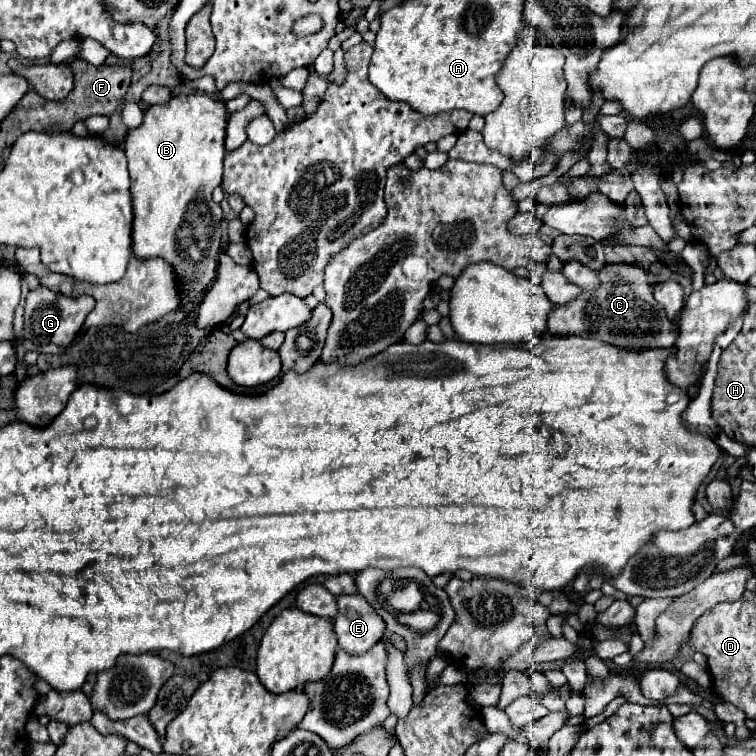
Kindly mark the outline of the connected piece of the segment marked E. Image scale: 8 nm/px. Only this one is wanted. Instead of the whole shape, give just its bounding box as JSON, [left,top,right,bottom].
[333,594,385,654]

